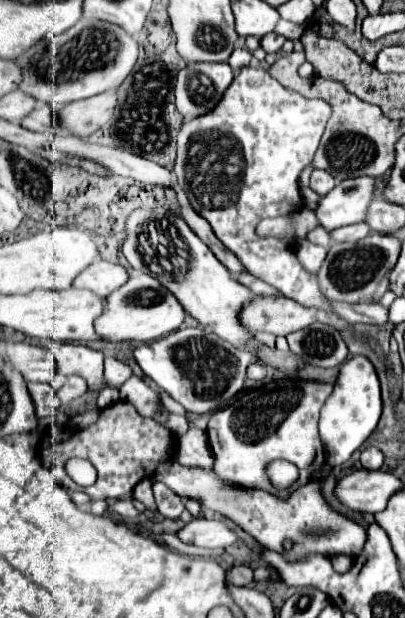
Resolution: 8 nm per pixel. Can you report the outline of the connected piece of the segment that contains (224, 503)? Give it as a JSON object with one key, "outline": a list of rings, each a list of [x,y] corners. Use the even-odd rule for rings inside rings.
{"outline":[[[168,461],[158,465],[154,479],[166,483],[174,493],[180,497],[192,497],[202,503],[202,507],[208,507],[212,511],[220,511],[224,517],[232,519],[238,527],[242,527],[246,533],[250,533],[260,545],[278,551],[288,561],[300,561],[302,557],[308,557],[312,553],[334,557],[334,555],[358,555],[362,553],[362,545],[366,543],[366,529],[358,523],[350,521],[348,517],[332,511],[326,501],[322,499],[320,487],[316,481],[310,481],[296,491],[290,493],[288,499],[280,499],[268,491],[260,489],[238,489],[234,485],[228,485],[212,471],[206,469],[194,469],[194,467],[182,467],[178,461]],[[292,539],[294,549],[284,551],[282,541]]]}

